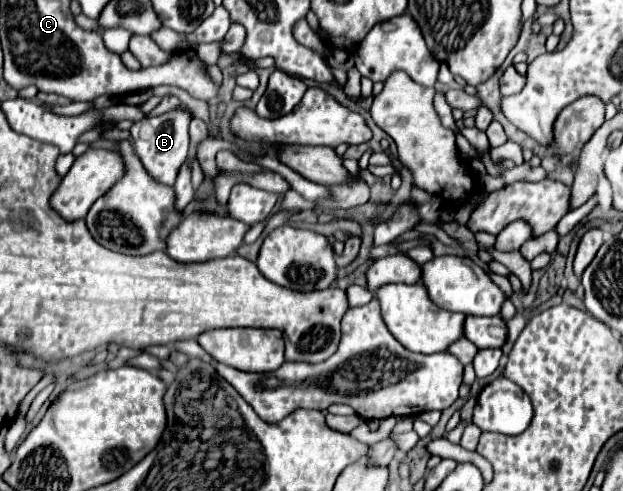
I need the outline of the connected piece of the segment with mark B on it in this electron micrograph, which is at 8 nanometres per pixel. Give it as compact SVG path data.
M170 111L160 117L146 117L132 125L130 133L134 133L134 151L142 161L144 169L148 171L148 175L156 183L170 187L174 185L176 175L188 155L188 143L190 143L188 125L190 125L190 115L184 111Z

